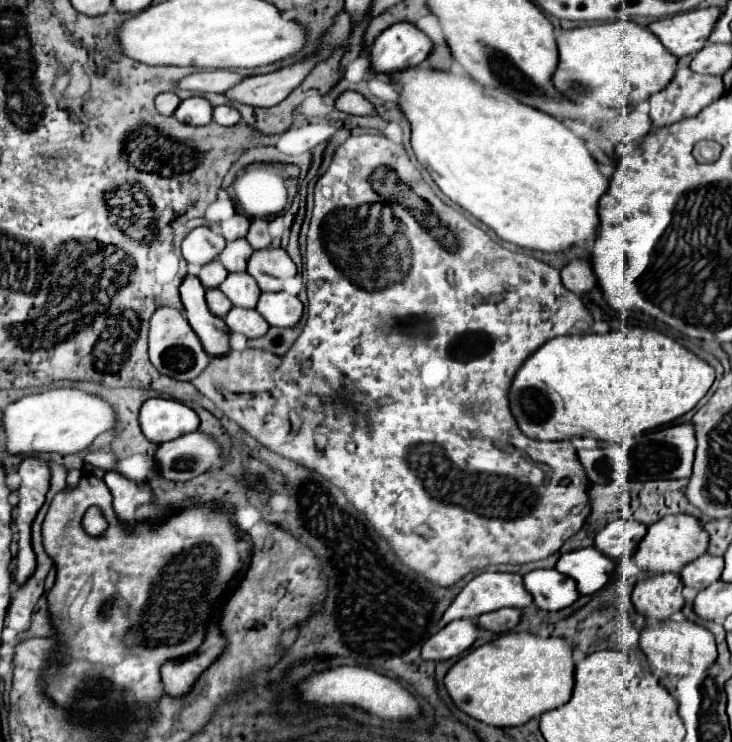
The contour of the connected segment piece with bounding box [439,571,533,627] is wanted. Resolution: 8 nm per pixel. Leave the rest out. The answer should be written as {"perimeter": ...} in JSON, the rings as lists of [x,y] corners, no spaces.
{"perimeter":[[[485,571],[485,573],[477,575],[477,577],[473,577],[463,587],[463,591],[455,597],[451,607],[441,617],[439,627],[445,627],[449,621],[455,621],[455,619],[461,619],[461,617],[477,619],[483,613],[491,613],[491,611],[497,611],[497,609],[503,609],[503,607],[523,609],[523,607],[527,607],[531,603],[533,603],[533,599],[531,599],[529,591],[525,591],[521,575],[517,575],[517,573],[491,573],[491,571]]]}

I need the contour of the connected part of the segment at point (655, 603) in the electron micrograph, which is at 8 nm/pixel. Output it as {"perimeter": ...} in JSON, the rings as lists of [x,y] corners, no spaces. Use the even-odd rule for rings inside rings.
{"perimeter":[[[663,573],[641,579],[633,589],[633,607],[647,621],[665,621],[685,605],[679,575]]]}

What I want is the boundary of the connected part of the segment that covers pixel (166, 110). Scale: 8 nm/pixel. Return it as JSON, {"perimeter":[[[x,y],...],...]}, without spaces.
{"perimeter":[[[171,91],[159,93],[157,99],[155,99],[155,107],[161,115],[173,115],[173,111],[179,107],[179,103],[181,103],[181,99]]]}

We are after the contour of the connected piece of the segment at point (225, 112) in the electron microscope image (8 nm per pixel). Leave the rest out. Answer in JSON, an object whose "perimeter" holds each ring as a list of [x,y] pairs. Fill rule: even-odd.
{"perimeter":[[[217,105],[213,109],[213,121],[219,123],[219,125],[235,125],[241,121],[241,115],[235,107],[229,107],[229,105]]]}

